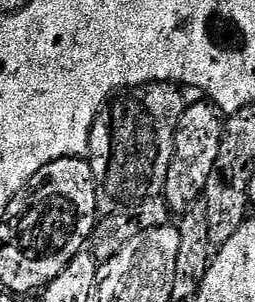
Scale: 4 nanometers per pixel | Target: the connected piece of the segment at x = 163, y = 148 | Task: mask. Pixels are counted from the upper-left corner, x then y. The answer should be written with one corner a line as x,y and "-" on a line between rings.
144,84
142,88
134,88
118,95
105,111
97,116
89,135
87,159
95,174
97,211
102,217
132,212
139,205
158,199
164,193
167,170
171,170
175,154
177,130
181,127
181,119
186,109
181,91
175,84

